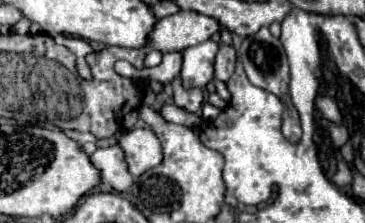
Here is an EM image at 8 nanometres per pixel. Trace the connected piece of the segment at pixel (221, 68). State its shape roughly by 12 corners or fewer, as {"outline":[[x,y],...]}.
{"outline":[[220,43],[216,55],[216,79],[228,81],[234,73],[236,51]]}

